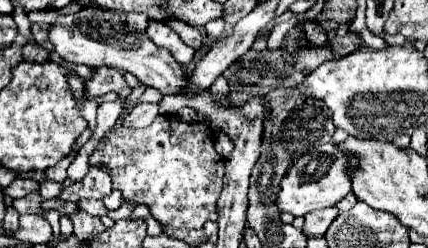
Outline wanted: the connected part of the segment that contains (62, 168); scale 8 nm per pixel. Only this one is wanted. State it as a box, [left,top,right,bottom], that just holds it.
[45,150,77,182]

